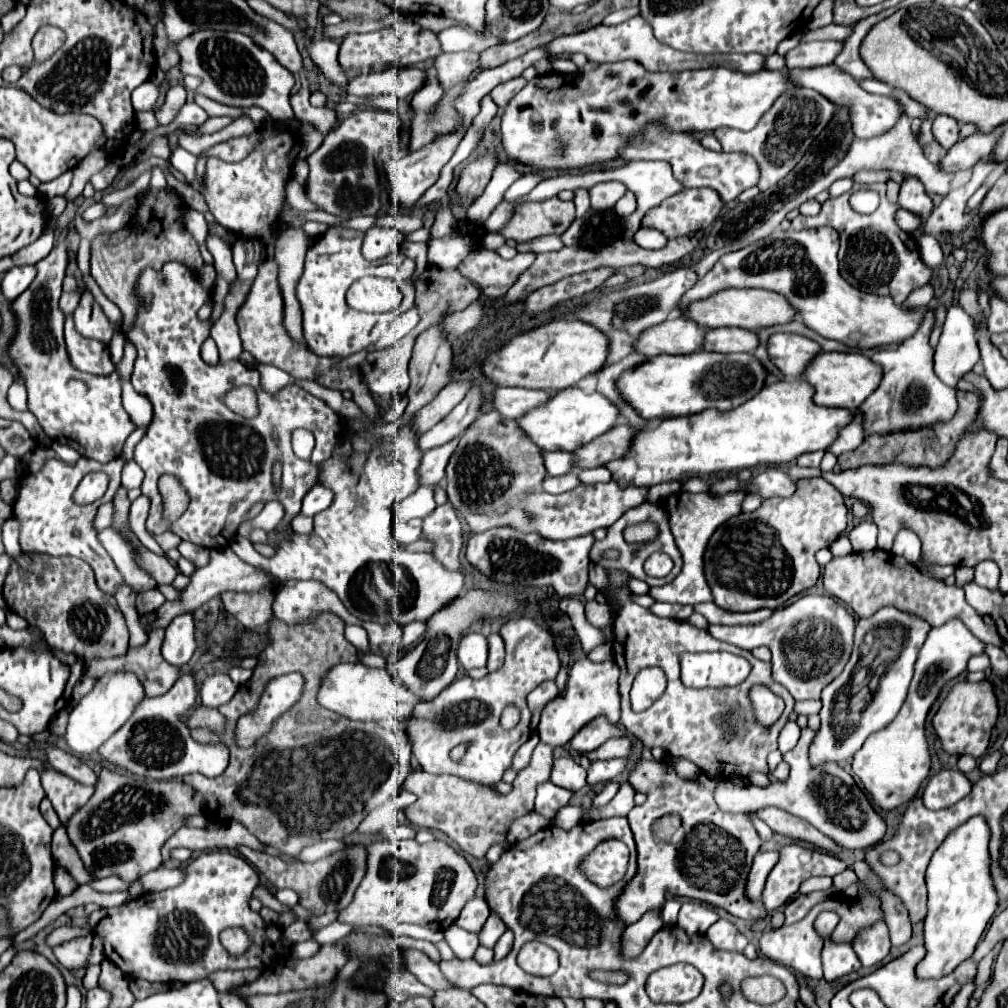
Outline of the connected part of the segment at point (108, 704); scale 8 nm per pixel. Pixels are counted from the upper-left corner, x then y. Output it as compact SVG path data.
M108 672L100 676L94 688L76 704L70 712L68 728L66 728L66 742L76 756L90 756L94 754L134 712L140 698L144 698L144 686L136 678L134 672Z

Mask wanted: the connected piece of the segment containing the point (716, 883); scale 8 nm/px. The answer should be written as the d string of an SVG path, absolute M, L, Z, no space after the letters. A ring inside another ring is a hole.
M634 758L634 768L628 774L628 782L638 790L646 792L648 798L642 806L636 806L628 814L630 828L636 840L638 870L636 876L624 886L624 892L616 898L616 918L628 926L638 922L646 912L660 910L668 898L692 898L724 908L732 916L742 920L766 918L764 904L748 902L744 896L744 882L752 858L760 850L760 836L752 822L744 814L722 812L714 802L714 788L720 780L700 776L702 784L676 776L668 764L656 764L652 760ZM664 814L680 814L686 830L682 844L658 842L652 834L652 822Z

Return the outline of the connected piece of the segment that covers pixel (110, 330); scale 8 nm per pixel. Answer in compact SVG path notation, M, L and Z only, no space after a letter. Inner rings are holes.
M90 290L82 294L80 304L74 310L74 322L76 322L76 330L88 338L110 342L114 334L114 322L108 320L108 316L100 308L100 304L94 300Z

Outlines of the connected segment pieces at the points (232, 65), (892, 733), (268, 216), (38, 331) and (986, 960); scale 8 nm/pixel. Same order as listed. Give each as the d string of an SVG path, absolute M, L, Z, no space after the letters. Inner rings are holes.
M200 30L176 44L180 54L180 68L184 74L200 78L198 94L208 96L226 106L264 108L274 120L292 118L292 106L288 102L294 86L294 76L264 48L252 42L240 32L214 32Z
M948 620L942 626L930 628L928 638L920 648L916 668L914 668L914 678L910 682L908 696L898 716L884 730L878 730L876 734L872 734L864 742L864 746L854 754L854 760L852 760L854 774L862 780L864 788L872 794L874 802L880 808L892 810L900 804L910 802L916 796L922 780L928 778L930 750L924 734L924 722L926 722L928 710L936 702L944 684L960 676L966 670L968 660L976 654L984 654L984 648L986 644L980 642L962 624L962 620Z
M292 130L268 132L266 140L260 142L248 158L236 164L228 164L220 158L210 158L206 164L204 176L204 200L208 210L216 216L218 222L224 220L224 226L240 236L260 238L270 232L270 224L276 222L280 214L284 192L284 182L290 176L288 152L298 142L298 134Z
M60 242L46 258L36 262L36 280L20 294L10 310L16 318L16 334L8 346L8 356L24 372L28 388L28 408L38 418L44 432L60 444L72 446L80 456L110 462L120 456L126 438L134 432L130 416L122 408L120 376L88 376L72 368L64 344L64 314L58 300L62 294L62 280L68 264L68 246Z
M1004 941L997 943L995 948L985 956L978 964L978 971L975 977L975 984L986 984L992 975L992 965L996 956L998 956Z

